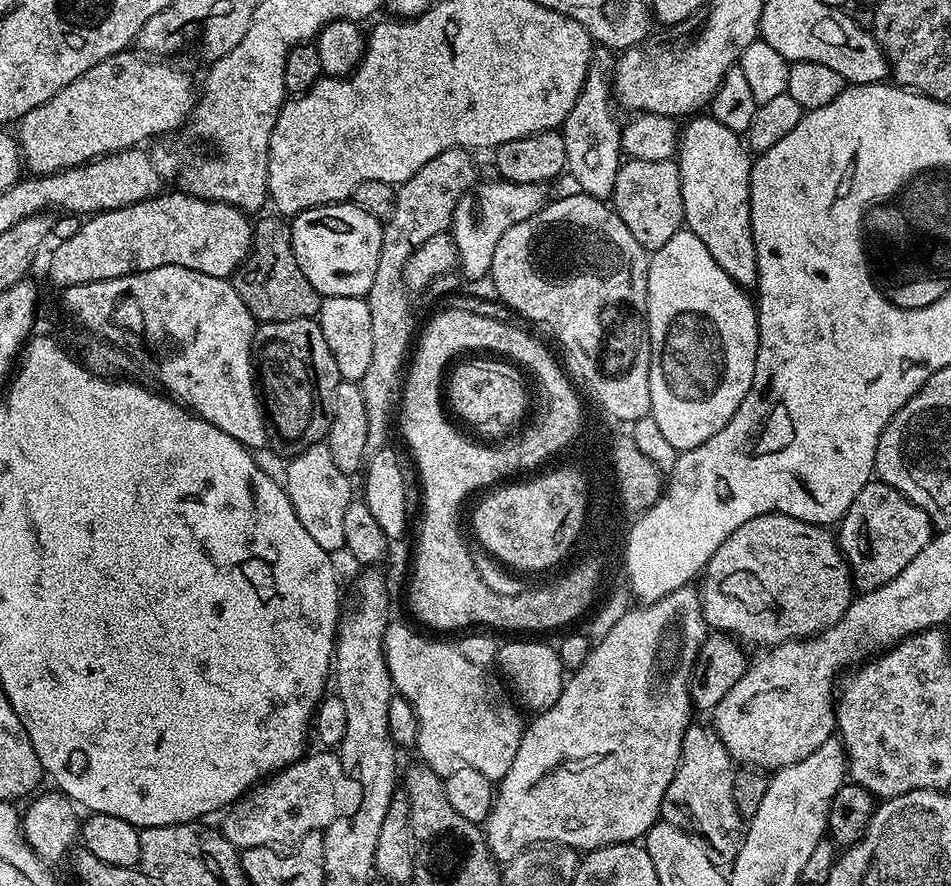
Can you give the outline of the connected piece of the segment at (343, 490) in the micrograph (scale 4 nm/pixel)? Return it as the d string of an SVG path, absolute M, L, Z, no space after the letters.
M327 443L312 444L295 455L282 475L284 490L294 506L294 514L298 514L298 522L302 522L310 538L314 538L322 550L336 554L344 548L346 506L354 499L349 473L338 470Z

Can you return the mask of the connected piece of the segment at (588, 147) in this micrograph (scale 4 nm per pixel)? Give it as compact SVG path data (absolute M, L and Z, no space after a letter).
M597 47L593 51L586 80L582 82L582 90L570 110L566 114L562 125L562 135L566 142L566 172L576 179L581 193L607 201L614 190L614 182L618 178L618 170L622 163L622 149L620 146L621 125L616 125L612 117L614 97L612 94L612 70L614 56L607 48Z

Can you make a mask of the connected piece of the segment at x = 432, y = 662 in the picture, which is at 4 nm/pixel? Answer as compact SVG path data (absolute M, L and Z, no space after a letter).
M389 623L384 654L393 689L407 698L416 716L414 748L420 751L419 759L441 778L454 770L478 770L493 782L500 781L514 766L514 754L518 754L526 727L525 721L520 721L521 709L504 693L505 685L499 680L500 685L489 669L462 658L451 643L427 640L404 624Z

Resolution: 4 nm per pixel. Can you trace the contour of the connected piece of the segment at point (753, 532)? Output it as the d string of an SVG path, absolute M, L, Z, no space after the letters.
M780 512L750 518L750 522L738 526L703 565L704 577L698 583L698 591L705 625L735 638L741 645L757 644L760 650L767 650L788 640L815 636L838 622L854 599L854 580L837 537L828 532L831 531L827 527L807 524Z

